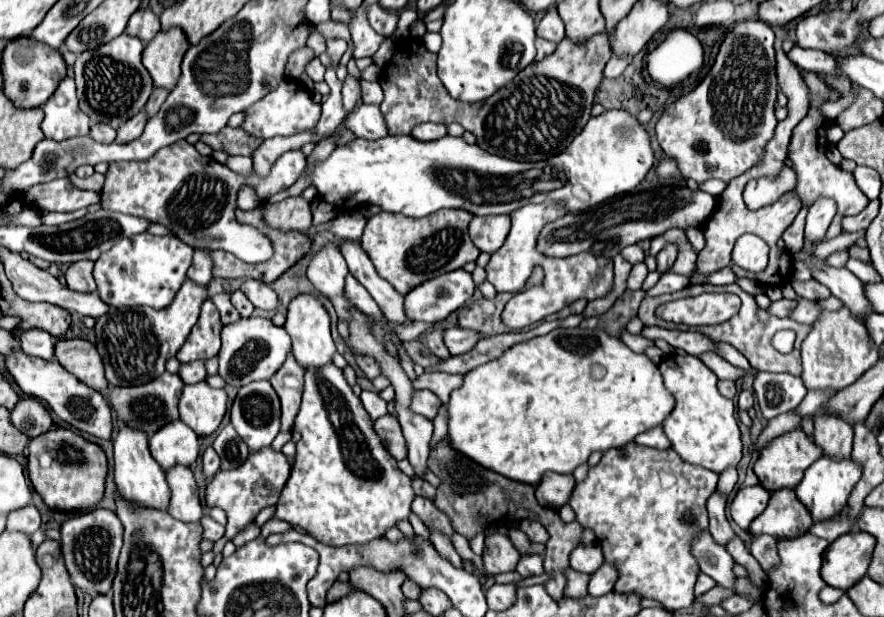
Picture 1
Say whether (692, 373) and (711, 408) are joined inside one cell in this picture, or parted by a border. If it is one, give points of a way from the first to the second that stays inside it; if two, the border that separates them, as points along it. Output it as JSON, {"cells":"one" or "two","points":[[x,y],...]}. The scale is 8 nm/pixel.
{"cells":"one","points":[[706,388]]}

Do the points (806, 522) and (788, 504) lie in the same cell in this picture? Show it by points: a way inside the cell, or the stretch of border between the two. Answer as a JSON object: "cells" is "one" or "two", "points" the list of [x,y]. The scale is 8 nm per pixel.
{"cells":"one","points":[[800,510]]}

